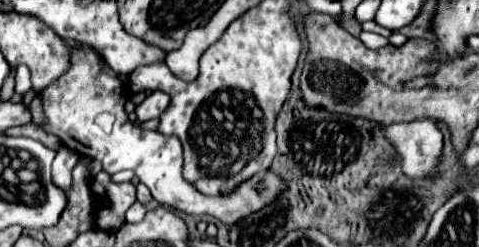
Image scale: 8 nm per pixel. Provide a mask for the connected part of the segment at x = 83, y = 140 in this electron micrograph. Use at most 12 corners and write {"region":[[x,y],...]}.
{"region":[[91,45],[41,91],[47,133],[165,207],[233,223],[281,193],[257,173],[229,197],[183,177],[177,137],[129,121],[127,87]]}

